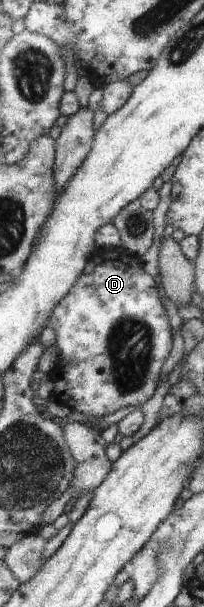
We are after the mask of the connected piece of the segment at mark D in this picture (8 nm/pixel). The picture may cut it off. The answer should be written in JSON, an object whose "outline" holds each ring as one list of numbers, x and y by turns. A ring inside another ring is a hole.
{"outline":[[121,246,98,249,92,254,83,275,70,294,55,307,48,322,48,327,57,333,59,350,59,363,49,375,54,386,51,398,56,403,69,405,88,416,103,417,125,407,139,407,155,395,163,365,173,351,171,319,155,283,154,277,143,270,140,255]]}

